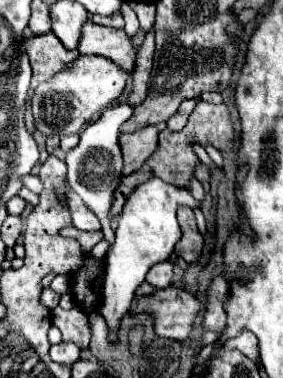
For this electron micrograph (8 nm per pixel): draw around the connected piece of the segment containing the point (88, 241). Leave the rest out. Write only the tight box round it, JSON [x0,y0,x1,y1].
[63,227,103,255]

